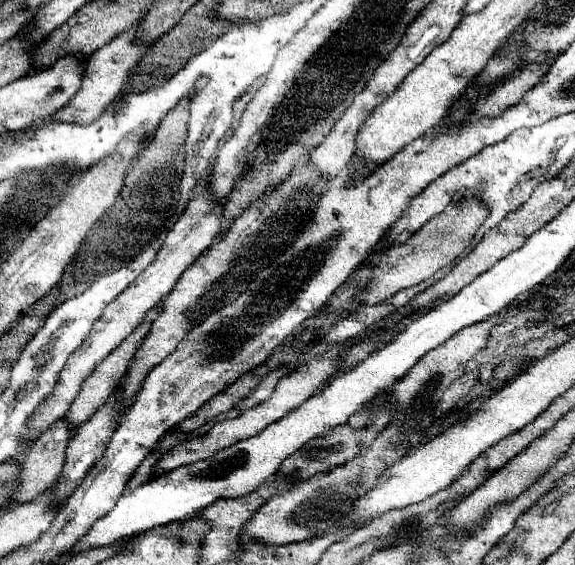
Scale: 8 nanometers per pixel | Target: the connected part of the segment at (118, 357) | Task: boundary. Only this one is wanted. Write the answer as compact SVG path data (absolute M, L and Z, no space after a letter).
M158 307L150 309L150 311L146 313L146 319L136 327L136 331L134 331L126 341L122 341L120 347L114 349L104 361L100 361L98 367L94 369L94 373L82 383L82 389L80 389L78 397L74 399L74 403L70 405L70 409L68 409L68 413L66 413L66 419L70 419L70 423L74 423L74 427L80 427L82 423L86 423L86 421L98 411L98 407L104 407L104 405L110 401L110 397L116 393L122 377L126 375L126 369L128 369L128 365L130 365L130 359L134 357L134 351L136 351L138 343L146 337L146 333L148 333L152 321L156 319L156 315L158 315Z

